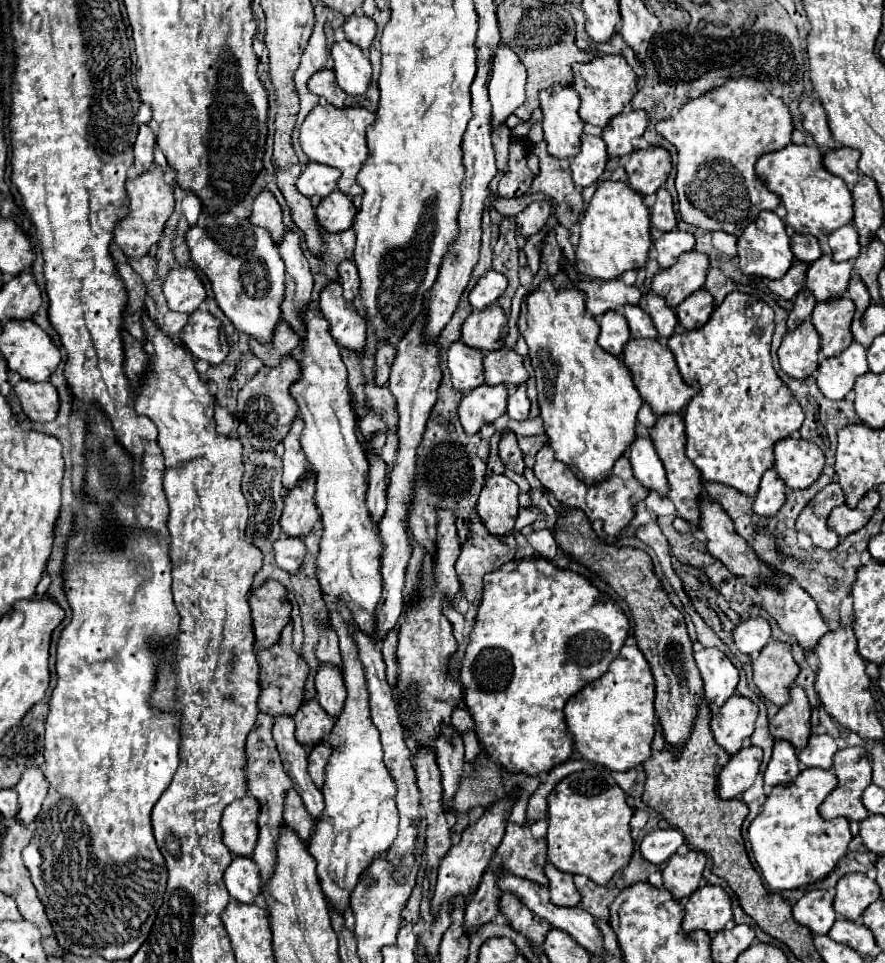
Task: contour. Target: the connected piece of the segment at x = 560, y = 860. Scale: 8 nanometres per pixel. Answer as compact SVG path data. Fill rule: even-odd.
M591 767L567 775L549 795L547 861L559 871L587 875L597 885L605 885L615 871L625 867L633 855L629 821L633 809L625 801L623 789L605 767Z

